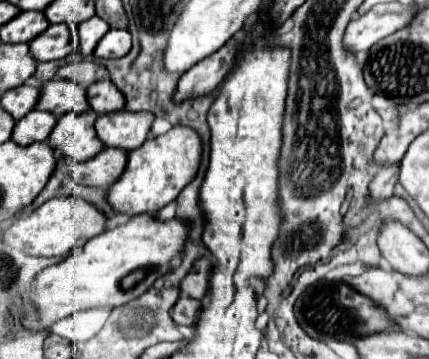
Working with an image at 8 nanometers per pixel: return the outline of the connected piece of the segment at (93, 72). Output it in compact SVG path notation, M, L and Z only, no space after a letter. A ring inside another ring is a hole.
M75 61L75 63L67 63L67 65L59 67L55 75L61 79L71 79L71 81L79 83L81 87L87 87L87 85L107 77L107 69L95 61Z

